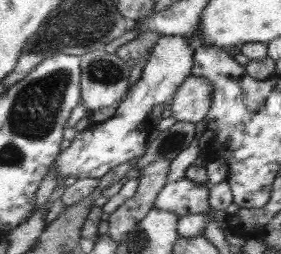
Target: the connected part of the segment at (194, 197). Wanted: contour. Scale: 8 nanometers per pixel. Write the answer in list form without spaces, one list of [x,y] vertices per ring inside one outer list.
[[[183,177],[177,181],[168,181],[159,191],[154,200],[154,208],[157,210],[169,210],[169,213],[179,216],[179,218],[189,214],[209,214],[211,204],[208,202],[211,196],[210,182],[200,184],[192,179]]]

